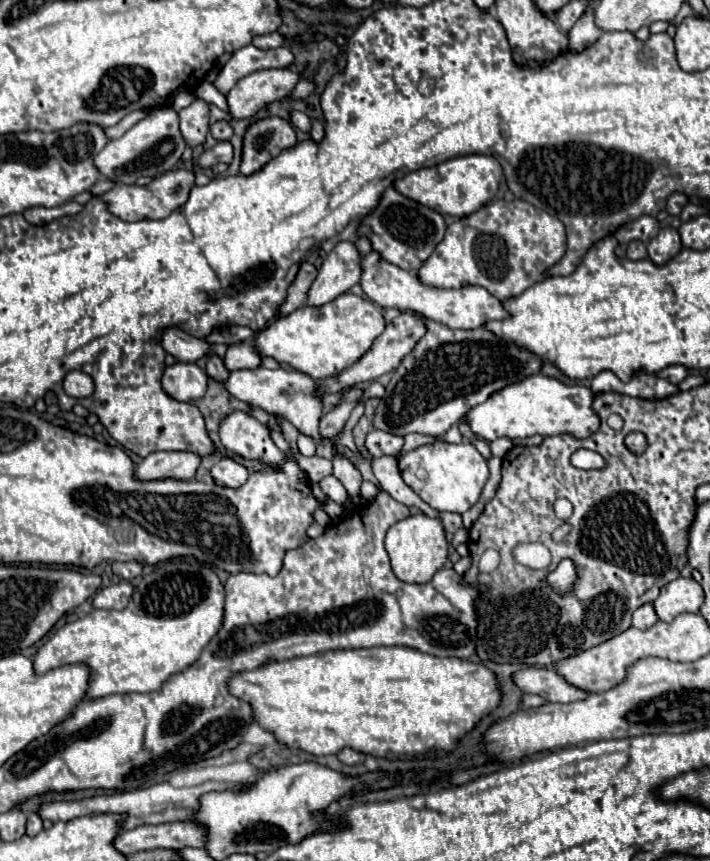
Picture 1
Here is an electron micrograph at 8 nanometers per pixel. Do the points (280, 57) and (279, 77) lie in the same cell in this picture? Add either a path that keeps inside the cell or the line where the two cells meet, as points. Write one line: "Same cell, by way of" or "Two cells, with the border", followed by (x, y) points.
Two cells, with the border (226, 95), (234, 88), (234, 85), (237, 85), (241, 78), (253, 72), (269, 68), (289, 67)

